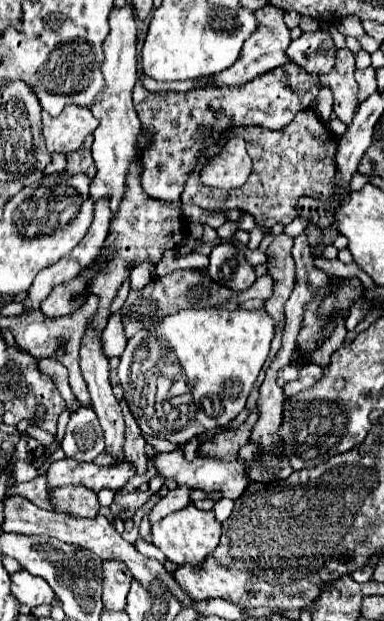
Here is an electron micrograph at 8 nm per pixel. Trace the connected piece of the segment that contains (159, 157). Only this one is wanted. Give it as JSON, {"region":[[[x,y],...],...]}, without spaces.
{"region":[[[295,63],[275,67],[253,81],[239,87],[199,87],[185,93],[149,93],[137,81],[133,89],[133,105],[143,123],[143,131],[149,135],[149,145],[141,151],[141,187],[151,199],[181,201],[181,189],[185,179],[195,169],[199,155],[211,157],[211,151],[219,151],[227,131],[233,127],[259,125],[267,129],[281,129],[293,121],[295,113],[309,109],[317,97],[319,75],[305,73]]]}

